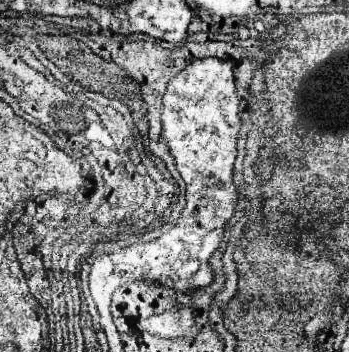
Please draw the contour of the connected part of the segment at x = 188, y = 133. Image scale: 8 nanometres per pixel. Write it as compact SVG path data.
M220 58L194 60L176 78L172 78L168 82L168 90L164 94L162 136L170 148L170 154L174 156L180 176L186 182L186 208L180 216L180 224L176 224L168 234L160 236L154 242L136 244L126 250L128 256L130 256L130 250L136 258L140 256L142 268L158 268L158 284L164 288L172 288L178 292L194 292L192 284L186 286L186 282L194 280L188 274L198 270L200 260L210 262L210 256L218 250L218 246L222 242L222 228L234 216L236 198L238 198L238 192L234 186L234 160L236 160L236 140L238 140L240 126L242 126L240 98L236 96L232 62L220 60Z

